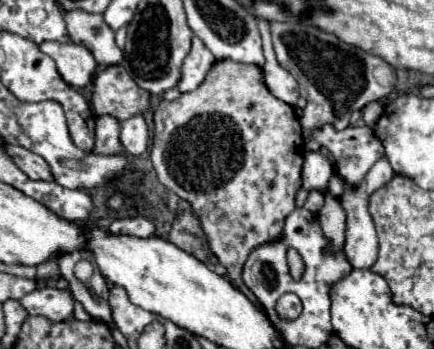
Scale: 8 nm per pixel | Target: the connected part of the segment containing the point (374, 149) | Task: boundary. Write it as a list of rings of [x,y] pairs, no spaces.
[[[331,124],[323,126],[321,130],[315,130],[305,146],[307,150],[321,150],[327,148],[333,158],[335,158],[335,170],[337,174],[349,182],[351,186],[357,186],[363,176],[369,172],[369,168],[383,156],[383,146],[379,142],[379,138],[369,130],[369,128],[345,128],[341,132],[337,132]]]

